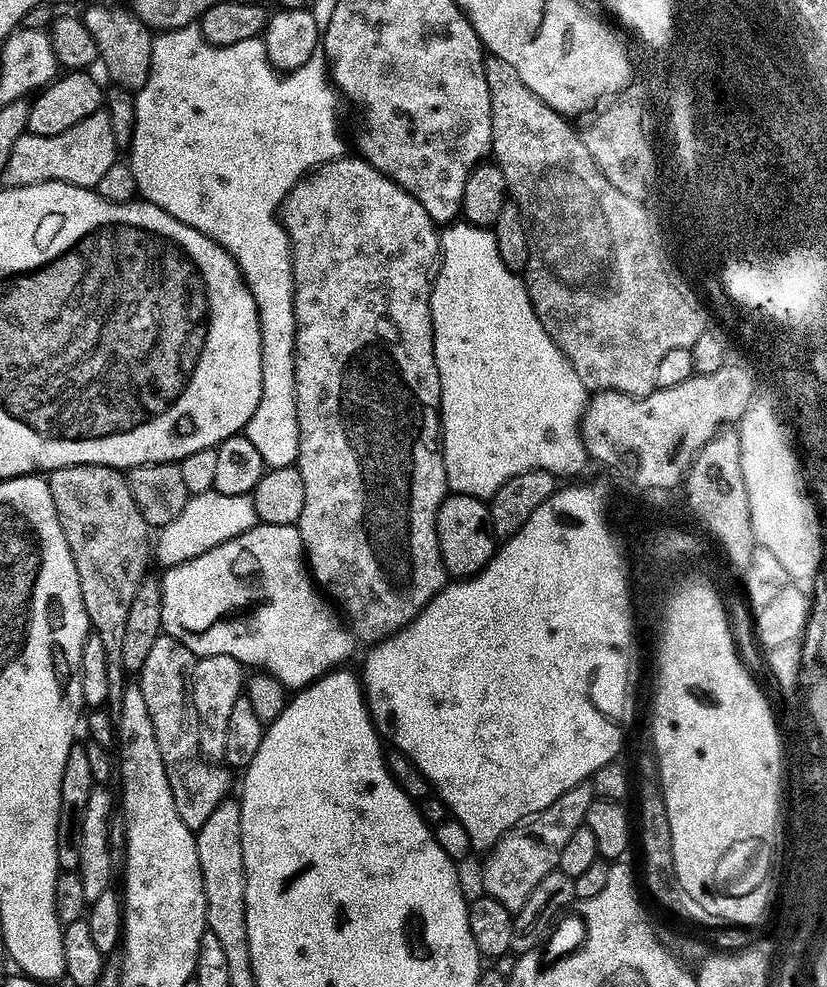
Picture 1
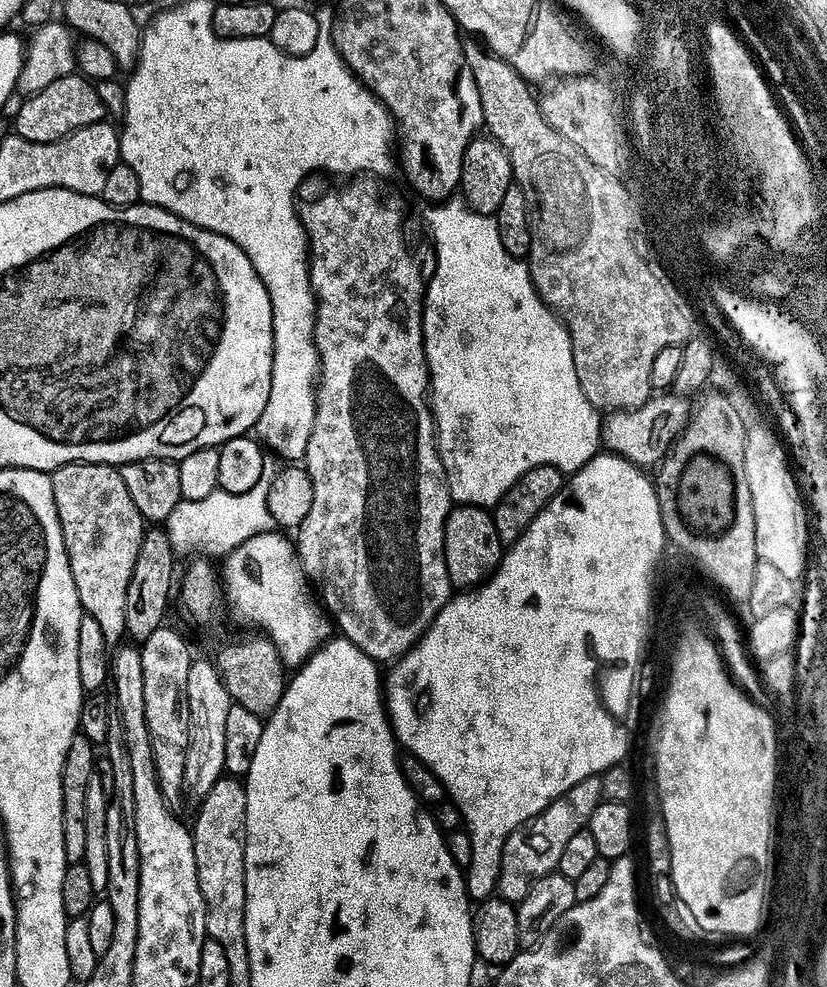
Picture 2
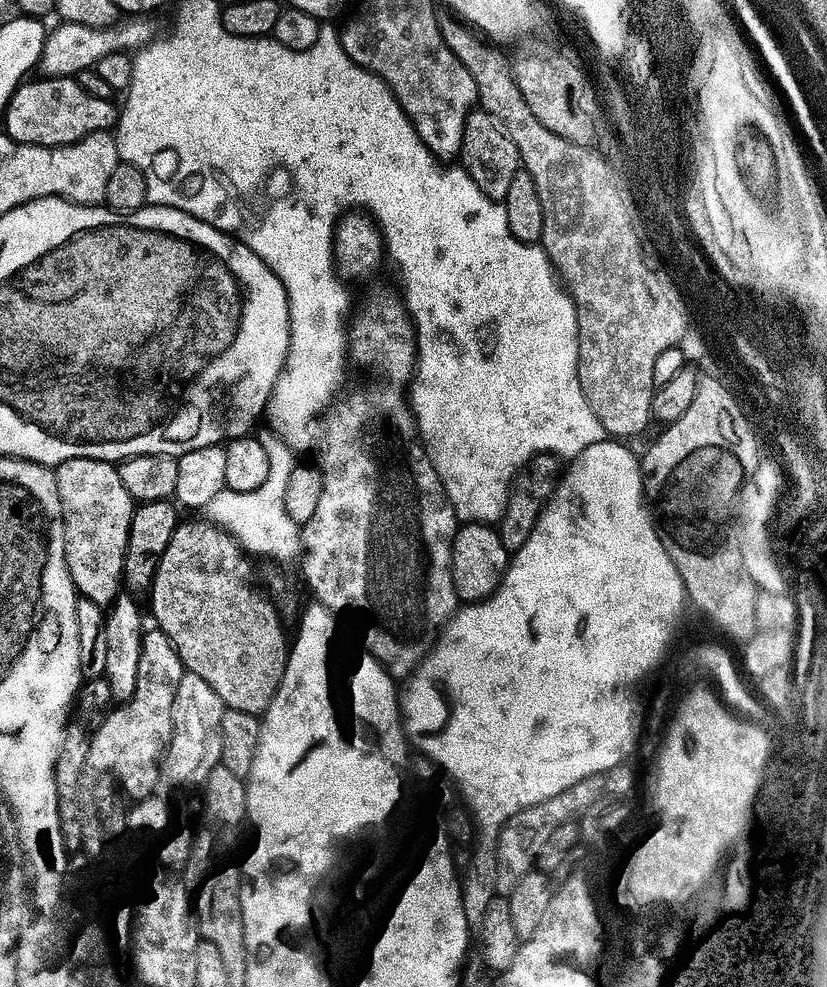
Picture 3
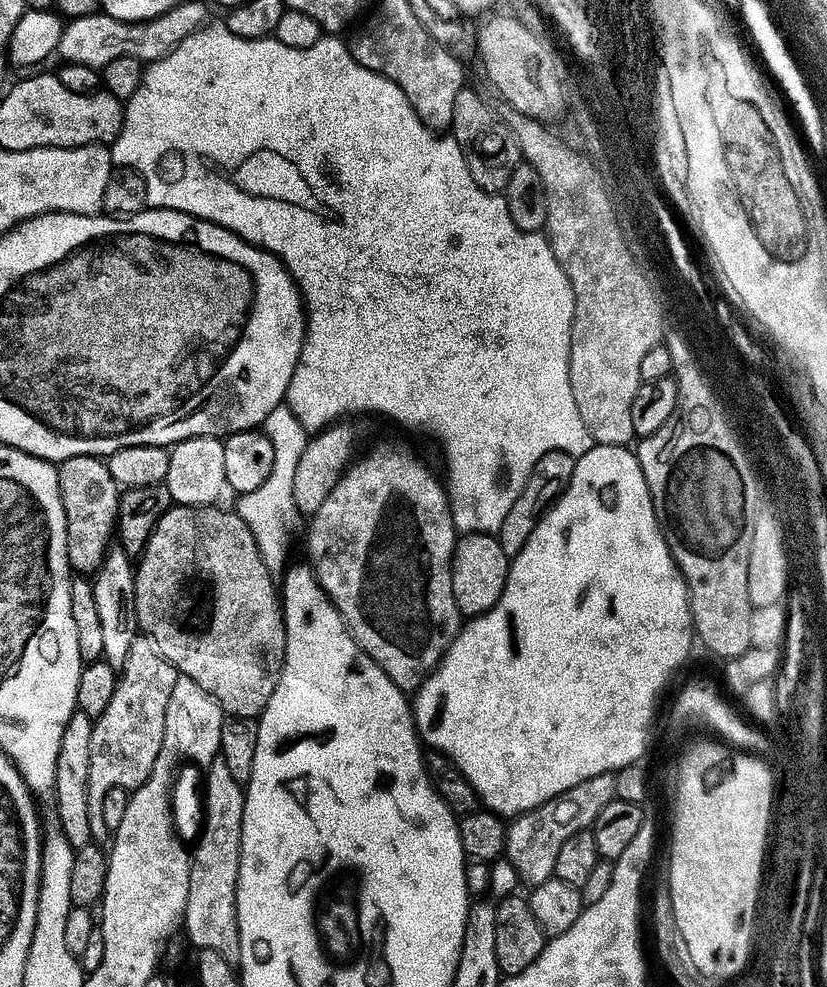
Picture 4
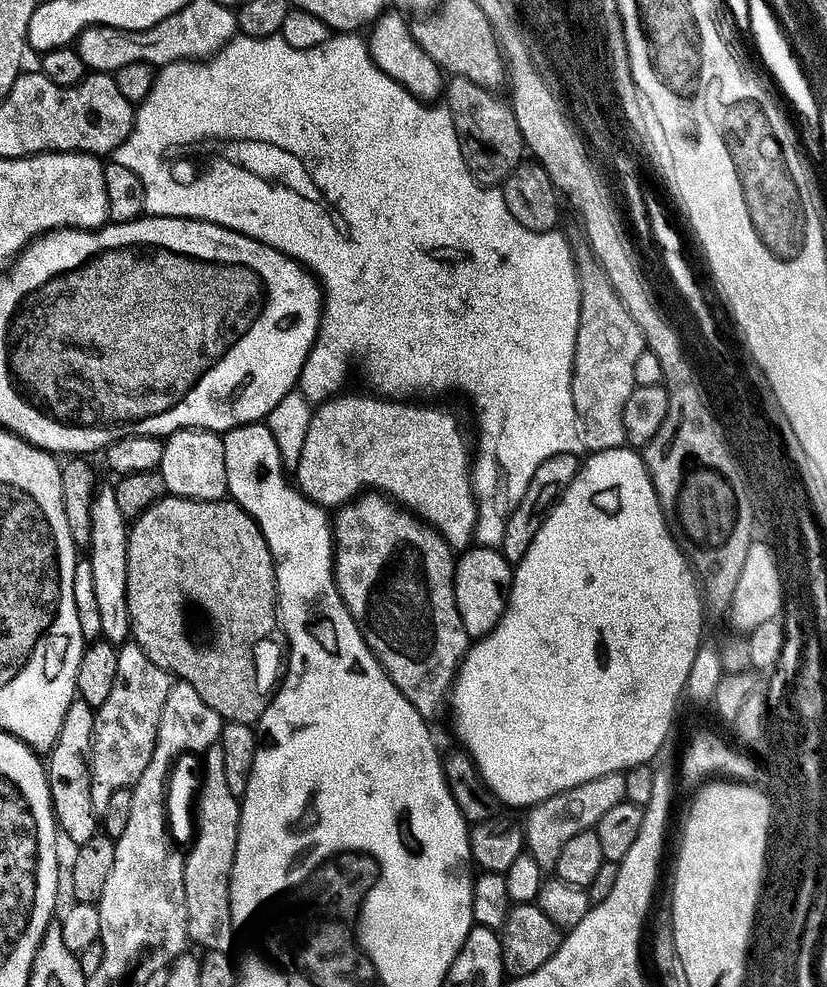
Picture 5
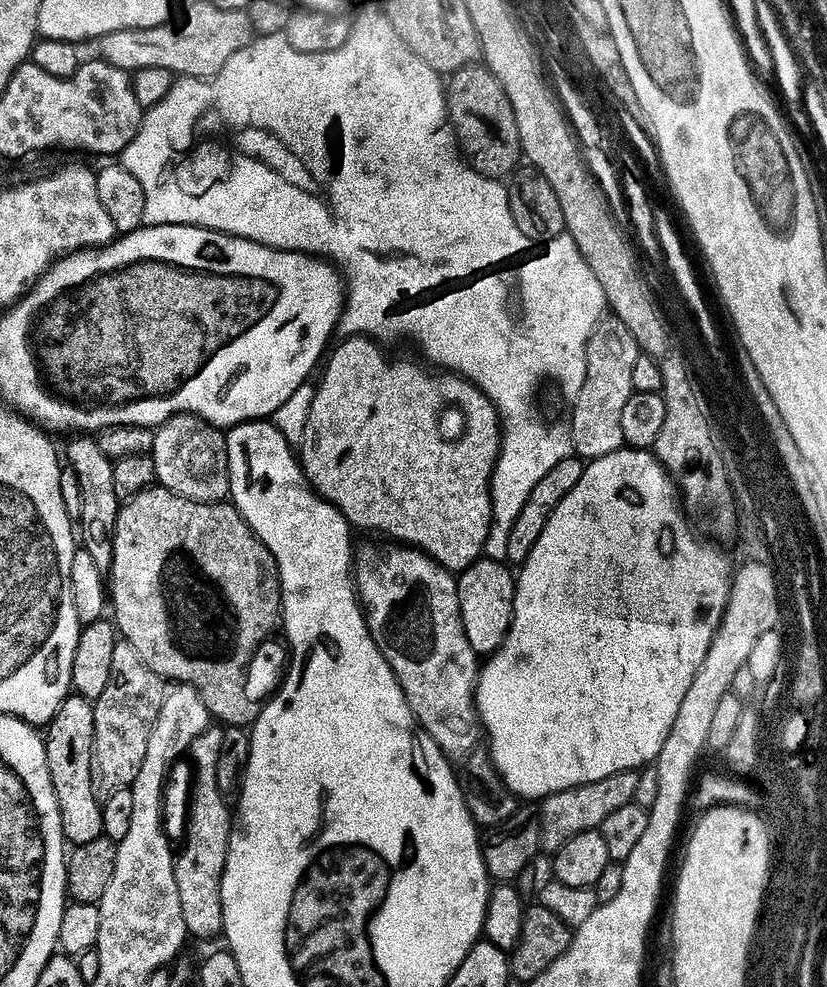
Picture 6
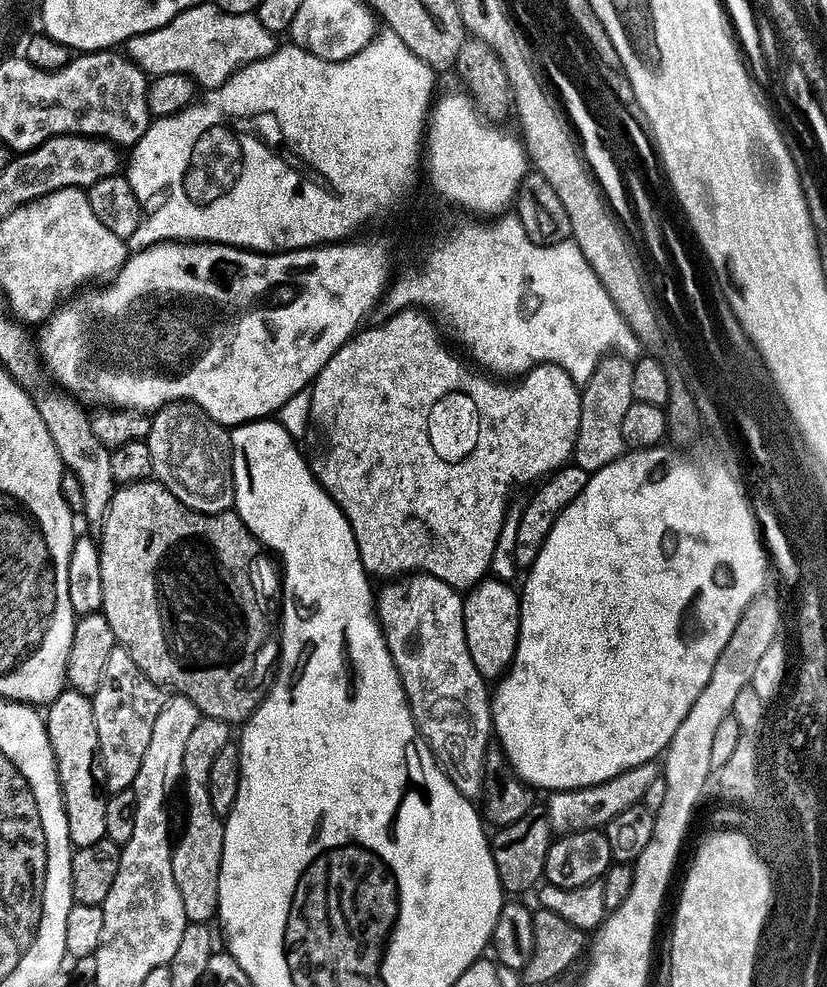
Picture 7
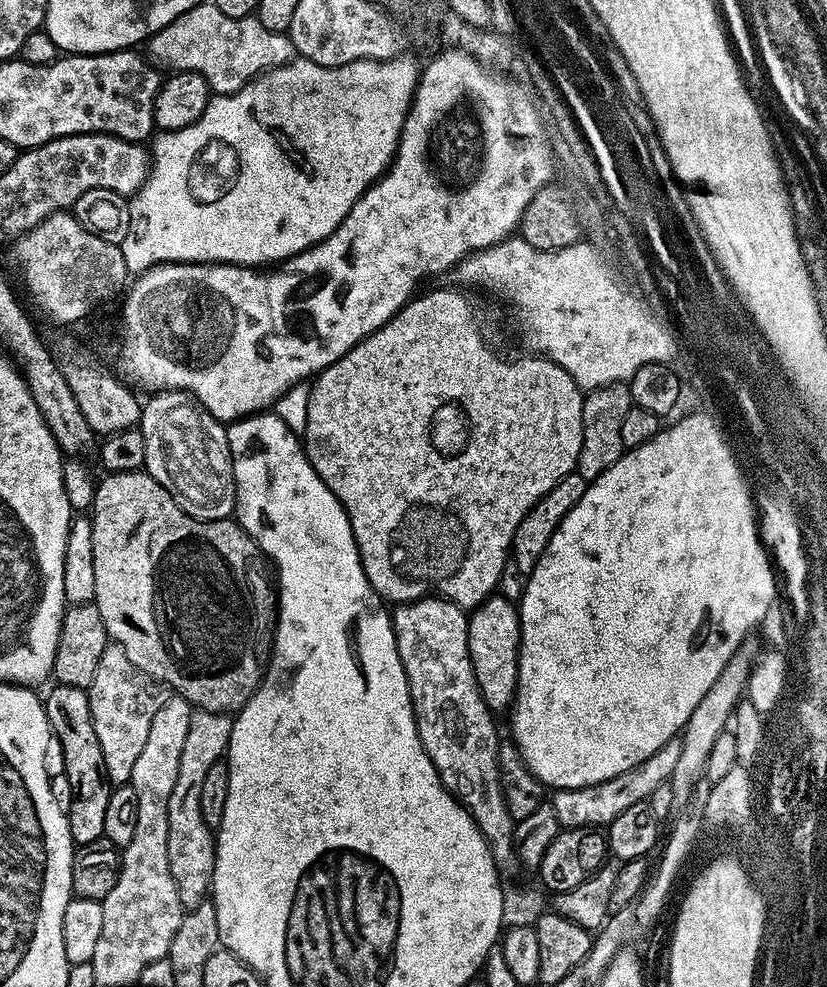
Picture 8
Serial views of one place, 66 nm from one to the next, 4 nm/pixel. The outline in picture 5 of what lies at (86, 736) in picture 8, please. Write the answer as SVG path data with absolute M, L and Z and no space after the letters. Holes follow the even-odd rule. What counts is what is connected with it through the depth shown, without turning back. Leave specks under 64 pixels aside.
M77 699L66 710L66 718L62 722L59 742L46 760L48 785L52 795L52 808L56 812L56 823L59 831L75 847L85 845L98 834L98 813L92 801L92 755L93 730L96 725L96 709Z

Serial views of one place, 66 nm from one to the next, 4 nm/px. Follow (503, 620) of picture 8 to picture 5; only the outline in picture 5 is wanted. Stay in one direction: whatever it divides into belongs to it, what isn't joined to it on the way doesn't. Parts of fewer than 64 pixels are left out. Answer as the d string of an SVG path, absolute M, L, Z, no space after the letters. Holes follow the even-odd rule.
M473 546L459 557L456 566L456 601L469 637L486 637L499 626L508 608L513 579L513 565L508 563L503 551Z

